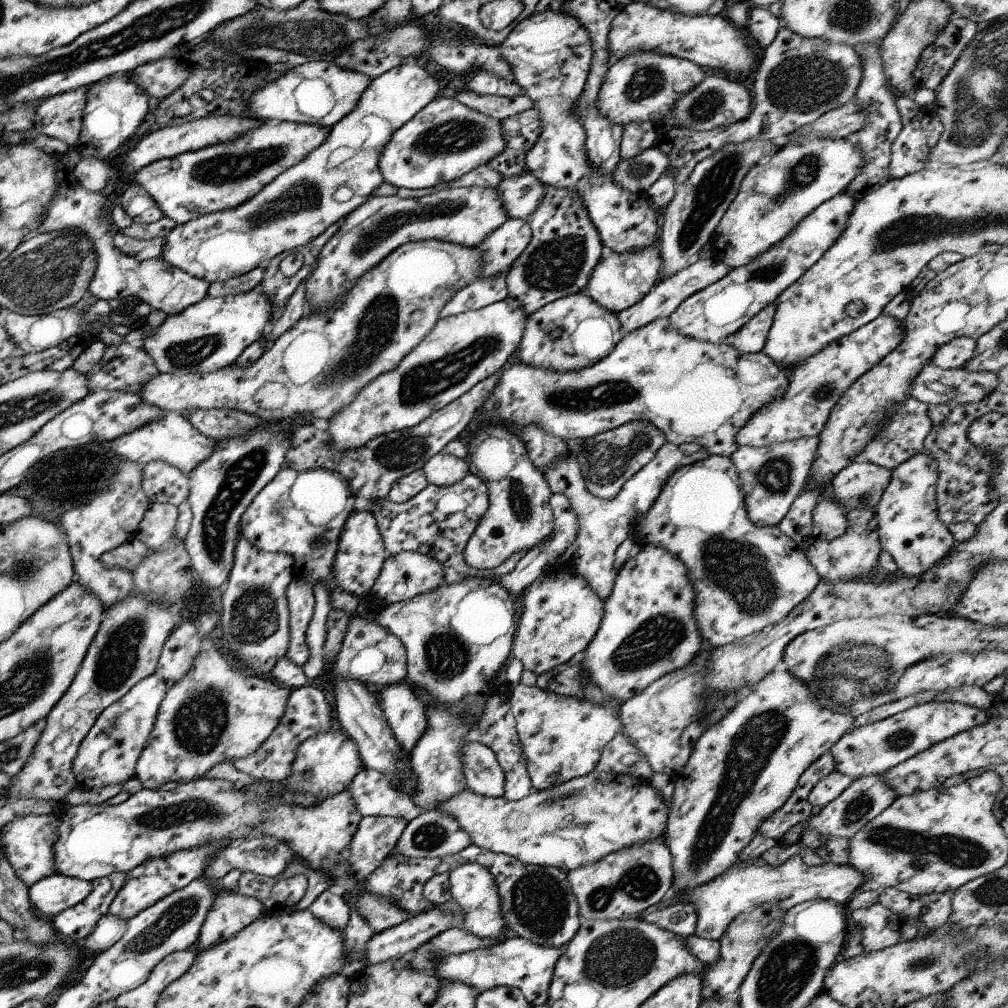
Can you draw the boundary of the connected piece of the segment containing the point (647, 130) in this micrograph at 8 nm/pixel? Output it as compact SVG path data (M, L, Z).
M627 123L625 126L623 126L620 136L620 158L631 158L646 148L651 147L654 138L653 123Z

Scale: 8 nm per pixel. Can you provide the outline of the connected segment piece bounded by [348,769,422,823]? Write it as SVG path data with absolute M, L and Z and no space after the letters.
M373 769L359 770L348 791L363 817L395 817L408 823L422 812L413 805L409 795L391 788L387 779Z

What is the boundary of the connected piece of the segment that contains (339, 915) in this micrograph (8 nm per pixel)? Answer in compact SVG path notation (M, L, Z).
M328 889L321 892L307 909L324 925L328 925L332 929L341 931L349 920L349 906L338 895L329 892Z

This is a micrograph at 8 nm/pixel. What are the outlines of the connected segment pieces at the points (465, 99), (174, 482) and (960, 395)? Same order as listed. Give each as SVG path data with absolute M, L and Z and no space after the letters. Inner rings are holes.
M473 91L458 93L455 97L467 108L479 111L495 120L504 121L506 118L531 109L531 99L523 94L514 97L498 97L495 95L478 95Z
M149 461L140 470L141 490L149 503L167 503L178 507L188 497L188 478L163 461Z
M932 363L922 366L916 379L916 385L910 386L910 396L919 402L928 404L946 404L950 406L976 403L991 394L998 385L998 376L993 371L968 371L967 369L942 369Z

